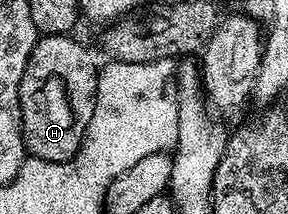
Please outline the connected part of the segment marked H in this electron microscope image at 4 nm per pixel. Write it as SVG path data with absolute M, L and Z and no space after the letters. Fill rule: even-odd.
M48 33L39 36L34 44L24 79L20 79L18 106L22 112L22 138L26 144L27 154L39 157L41 161L69 161L75 157L82 146L82 136L86 133L88 123L94 110L94 96L98 90L99 66L94 65L90 53L78 41L73 41L66 33ZM66 81L78 81L78 117L70 106L70 97L66 94Z

